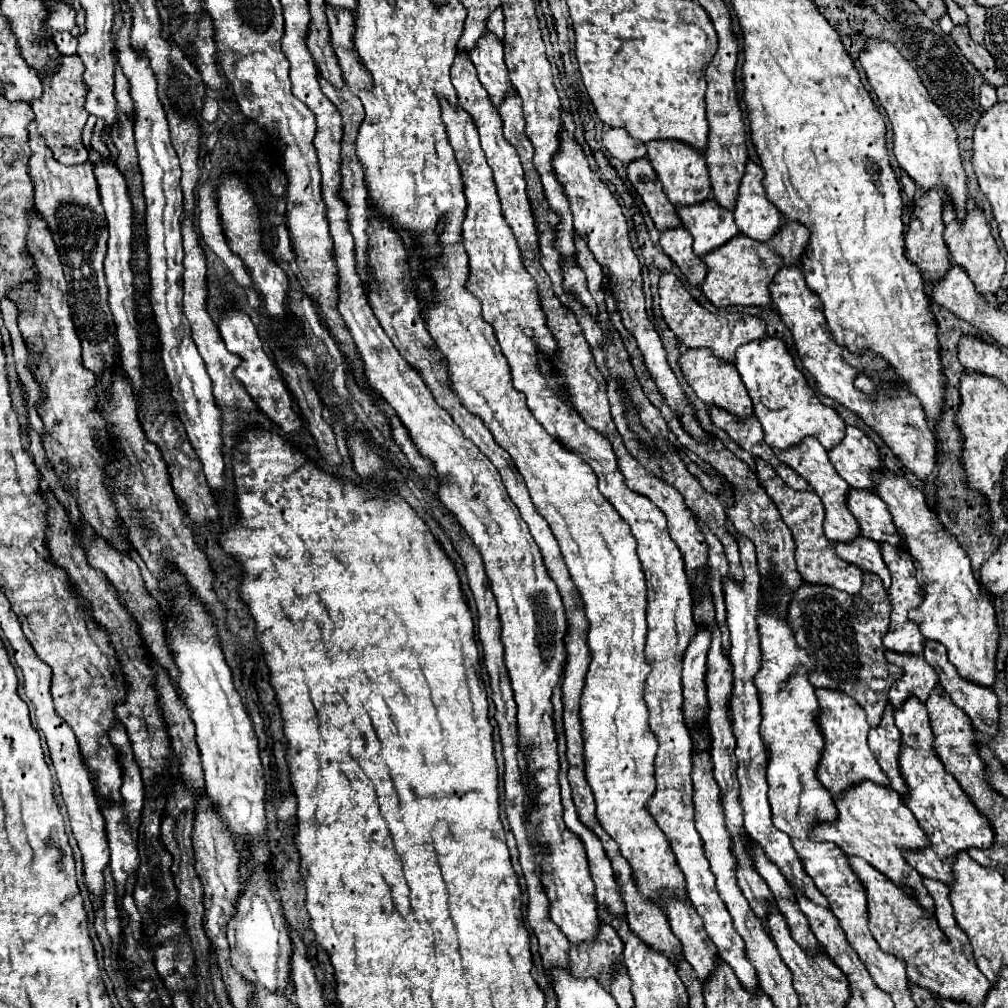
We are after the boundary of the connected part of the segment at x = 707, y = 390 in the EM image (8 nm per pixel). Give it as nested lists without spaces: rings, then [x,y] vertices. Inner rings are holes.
[[[701,348],[701,350],[687,350],[685,354],[681,354],[679,366],[681,366],[681,372],[683,372],[687,384],[695,390],[697,398],[701,398],[705,404],[729,410],[731,414],[735,414],[739,418],[747,418],[753,414],[751,398],[731,362],[721,362],[721,358],[713,356],[711,350]]]

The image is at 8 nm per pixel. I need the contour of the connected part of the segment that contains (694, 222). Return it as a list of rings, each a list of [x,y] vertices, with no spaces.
[[[713,198],[699,202],[699,206],[681,206],[677,212],[683,226],[693,236],[693,250],[697,256],[705,256],[739,234],[733,212],[721,210],[719,202]]]

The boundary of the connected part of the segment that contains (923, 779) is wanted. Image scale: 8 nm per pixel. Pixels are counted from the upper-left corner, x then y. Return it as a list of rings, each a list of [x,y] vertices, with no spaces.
[[[917,698],[905,700],[901,708],[895,710],[895,724],[901,732],[901,754],[899,754],[899,768],[901,776],[907,784],[905,804],[915,814],[919,826],[925,830],[925,836],[929,838],[929,846],[925,850],[905,850],[905,860],[927,878],[941,880],[945,884],[953,882],[951,876],[951,862],[957,852],[967,850],[971,846],[975,848],[987,848],[993,844],[993,830],[991,824],[979,810],[975,810],[973,802],[957,780],[945,772],[939,756],[933,750],[933,732],[929,726],[929,716],[925,710],[925,704]]]

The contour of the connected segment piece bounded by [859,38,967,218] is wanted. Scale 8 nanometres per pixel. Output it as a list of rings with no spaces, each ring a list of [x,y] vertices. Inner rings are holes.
[[[867,38],[867,46],[859,52],[859,62],[867,74],[871,90],[877,94],[877,100],[893,126],[893,152],[901,170],[905,170],[923,190],[947,188],[957,208],[957,216],[963,218],[967,206],[967,176],[961,166],[953,124],[941,108],[935,106],[917,70],[905,62],[893,44],[881,38]]]

